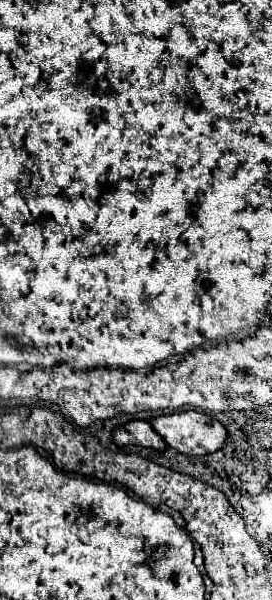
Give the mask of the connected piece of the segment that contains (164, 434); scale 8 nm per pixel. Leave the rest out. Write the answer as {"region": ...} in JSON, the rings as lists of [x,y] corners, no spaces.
{"region":[[[182,411],[162,415],[150,421],[156,433],[184,455],[210,455],[224,447],[226,427],[200,411]]]}

